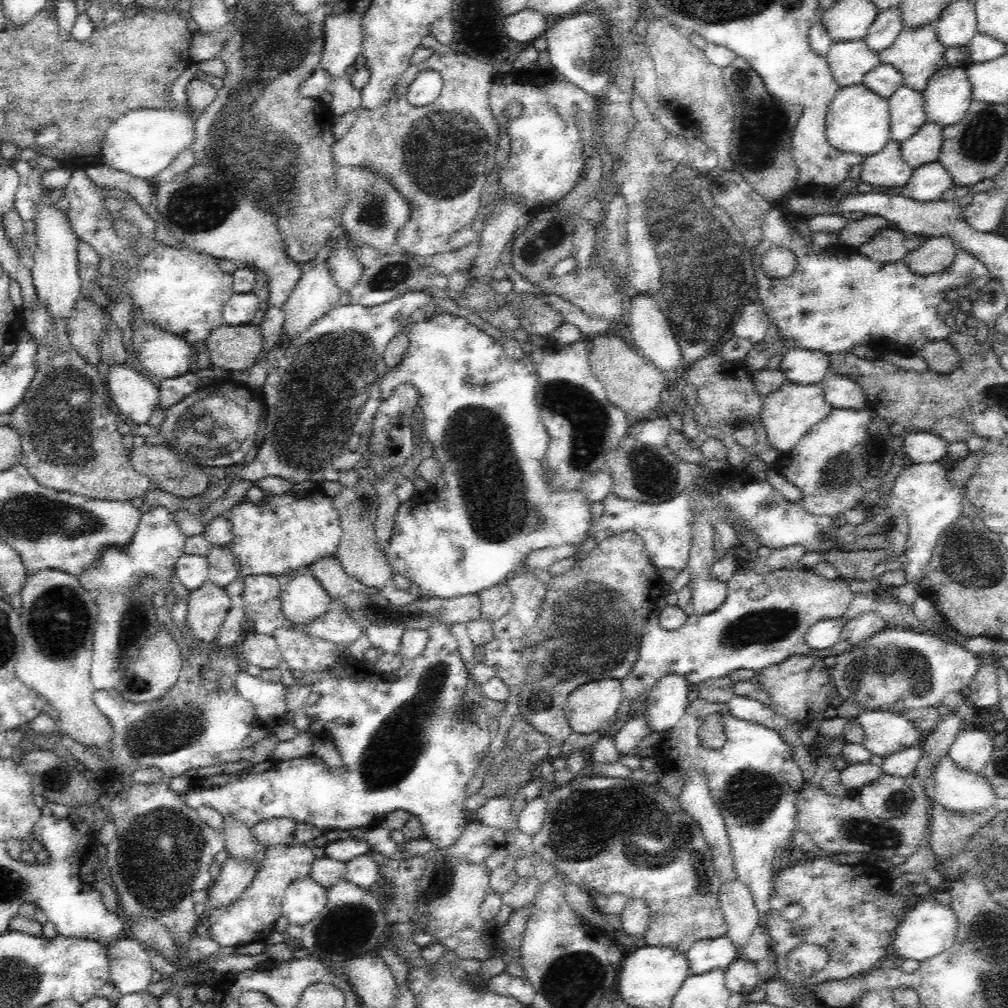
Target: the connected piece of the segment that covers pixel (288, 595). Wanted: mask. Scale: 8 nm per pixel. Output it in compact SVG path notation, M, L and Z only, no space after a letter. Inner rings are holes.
M300 574L289 579L279 594L283 615L291 625L302 628L312 620L322 618L335 606L320 582L310 574Z

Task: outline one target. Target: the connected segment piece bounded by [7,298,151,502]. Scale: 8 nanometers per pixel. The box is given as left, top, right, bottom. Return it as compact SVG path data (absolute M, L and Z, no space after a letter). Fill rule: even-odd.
M38 298L34 302L30 302L30 306L23 306L21 308L21 314L23 316L25 330L30 333L39 346L44 346L52 349L52 354L46 362L46 366L38 367L32 382L26 389L26 394L22 398L20 404L7 414L9 423L8 426L13 428L19 435L21 440L21 459L20 464L23 464L28 468L28 472L40 483L48 489L55 489L58 491L66 491L79 496L86 496L87 498L96 499L109 499L110 501L127 502L131 501L132 498L142 497L146 491L151 488L150 479L147 476L141 475L137 470L134 470L130 460L131 450L124 447L122 444L122 434L118 432L118 424L122 420L120 413L118 412L117 405L111 399L109 388L107 387L106 381L103 380L101 374L98 372L97 365L90 364L82 358L81 354L78 354L77 350L74 349L60 349L58 343L56 343L56 323L53 316L48 312L48 309L38 301Z

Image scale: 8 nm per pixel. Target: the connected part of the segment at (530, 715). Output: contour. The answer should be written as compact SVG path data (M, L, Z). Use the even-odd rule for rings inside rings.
M632 531L614 534L614 536L598 542L595 548L591 552L588 552L584 558L577 560L576 566L570 568L568 572L551 576L551 579L546 585L547 590L546 594L544 594L544 600L542 600L542 612L538 614L535 626L527 633L525 638L527 640L526 646L524 646L522 654L520 654L522 655L522 665L526 669L526 682L524 682L522 692L520 692L519 714L525 717L526 722L529 722L538 732L542 732L542 734L549 734L558 740L566 741L569 734L573 731L563 711L563 704L566 702L569 694L575 688L587 682L606 678L616 678L621 681L625 676L630 674L638 658L640 643L642 643L642 636L644 630L646 630L648 617L654 612L654 608L656 608L655 604L658 602L659 597L664 594L662 585L664 583L660 577L659 570L655 568L654 563L647 556L642 537Z

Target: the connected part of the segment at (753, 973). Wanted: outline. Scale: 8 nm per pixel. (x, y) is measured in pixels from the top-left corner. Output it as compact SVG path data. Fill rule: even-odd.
M738 956L725 970L726 989L730 993L748 995L755 990L756 984L760 980L758 976L760 975L756 963Z

